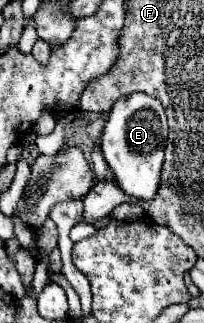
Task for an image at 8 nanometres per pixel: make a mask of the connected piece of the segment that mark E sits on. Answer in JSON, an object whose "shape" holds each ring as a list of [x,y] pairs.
{"shape":[[[130,94],[116,100],[102,134],[102,154],[114,172],[120,188],[128,196],[152,200],[158,192],[160,170],[164,162],[164,146],[168,136],[166,114],[158,98],[148,94]]]}

